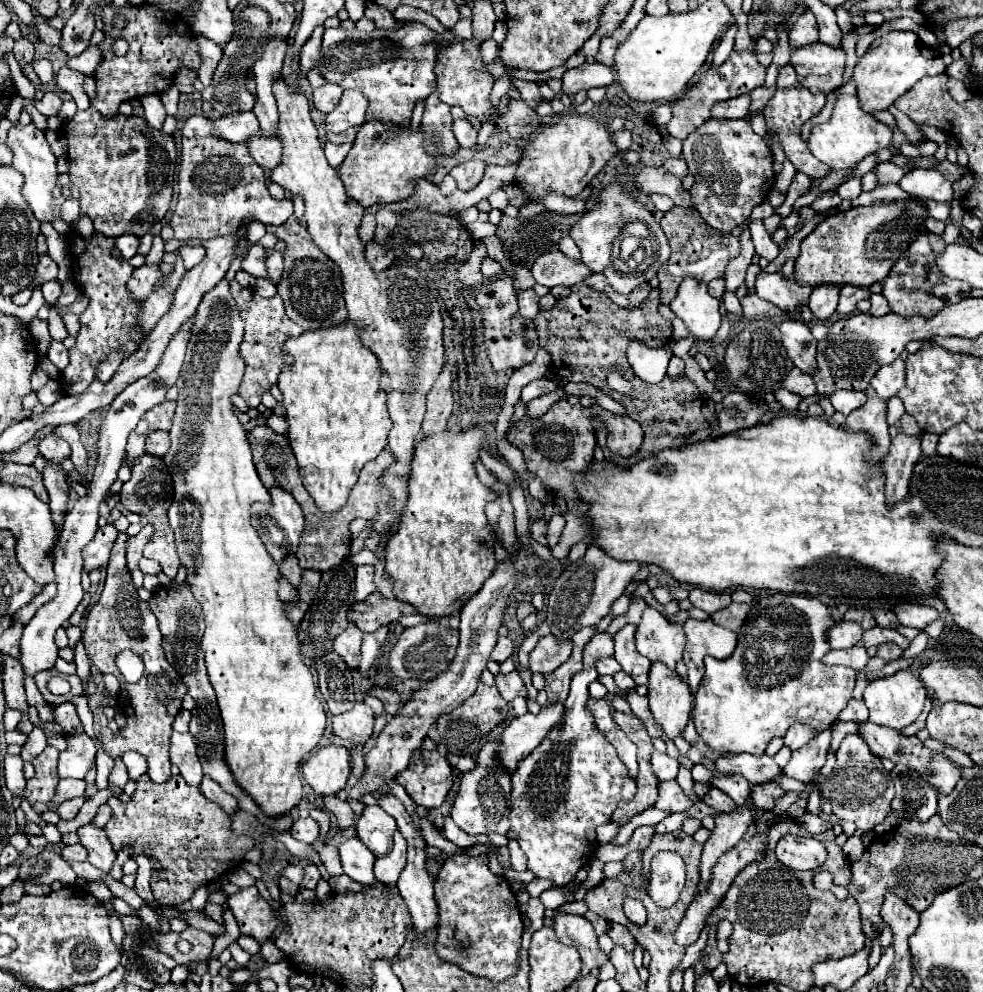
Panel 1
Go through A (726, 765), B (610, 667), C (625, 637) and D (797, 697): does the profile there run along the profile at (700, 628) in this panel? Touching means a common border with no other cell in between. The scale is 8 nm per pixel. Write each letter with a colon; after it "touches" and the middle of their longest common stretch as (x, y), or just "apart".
A: apart
B: apart
C: apart
D: touches (716, 658)

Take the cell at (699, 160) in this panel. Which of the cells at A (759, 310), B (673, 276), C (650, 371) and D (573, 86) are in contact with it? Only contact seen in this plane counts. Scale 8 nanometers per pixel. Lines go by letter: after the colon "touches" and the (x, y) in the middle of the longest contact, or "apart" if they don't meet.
A: apart
B: touches (708, 223)
C: apart
D: apart

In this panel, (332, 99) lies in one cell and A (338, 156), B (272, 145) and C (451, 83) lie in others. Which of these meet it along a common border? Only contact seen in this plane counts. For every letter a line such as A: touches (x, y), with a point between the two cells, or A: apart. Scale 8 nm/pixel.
A: apart
B: apart
C: apart

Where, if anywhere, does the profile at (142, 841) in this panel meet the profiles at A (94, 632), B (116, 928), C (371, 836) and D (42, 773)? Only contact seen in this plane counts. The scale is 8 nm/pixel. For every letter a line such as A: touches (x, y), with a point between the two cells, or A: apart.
A: touches (156, 781)
B: apart
C: apart
D: apart

